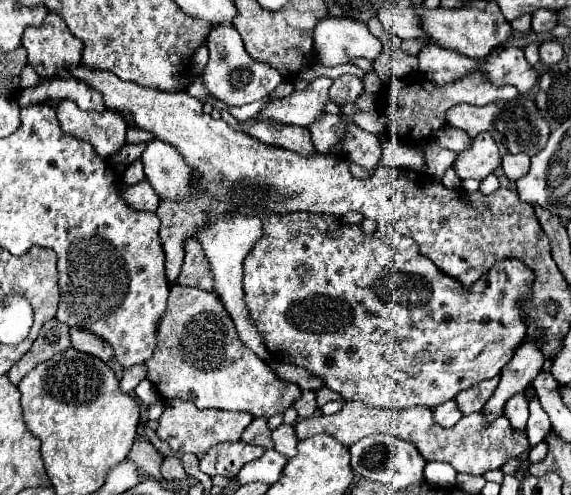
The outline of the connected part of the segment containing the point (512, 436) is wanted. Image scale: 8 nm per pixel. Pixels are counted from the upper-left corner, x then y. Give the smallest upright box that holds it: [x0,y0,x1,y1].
[294,401,530,475]

